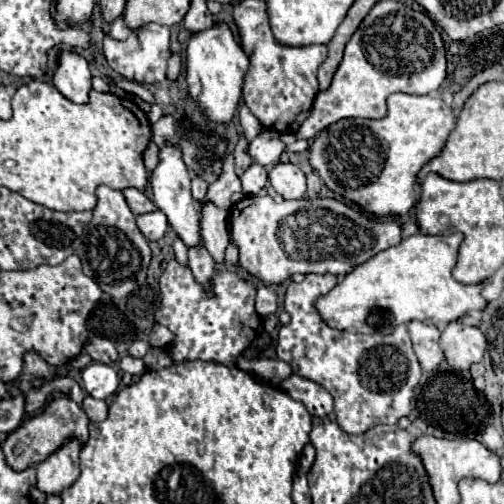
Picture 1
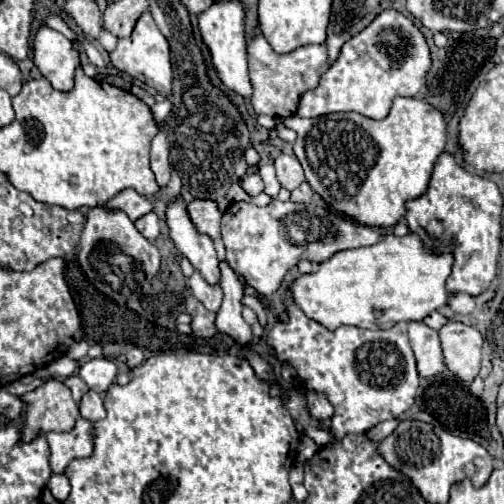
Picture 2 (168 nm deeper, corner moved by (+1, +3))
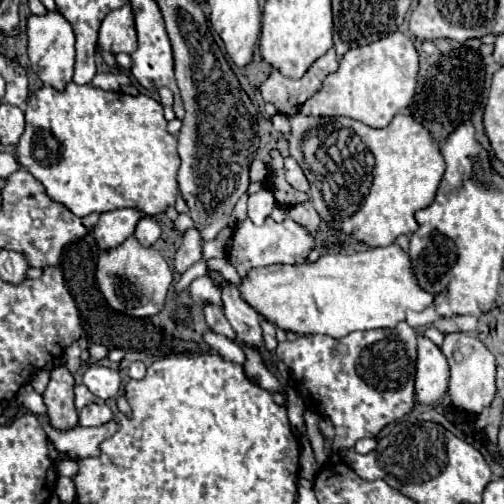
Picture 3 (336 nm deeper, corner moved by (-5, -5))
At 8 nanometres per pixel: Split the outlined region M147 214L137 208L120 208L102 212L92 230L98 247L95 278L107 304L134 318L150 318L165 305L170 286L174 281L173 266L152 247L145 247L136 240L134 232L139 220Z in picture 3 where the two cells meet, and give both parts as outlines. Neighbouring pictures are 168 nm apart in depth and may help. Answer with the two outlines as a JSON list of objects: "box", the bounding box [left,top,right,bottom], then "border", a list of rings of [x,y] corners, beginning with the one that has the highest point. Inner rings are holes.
[{"box":[92,208,147,250],"border":[[[120,208],[102,212],[95,229],[92,230],[98,249],[109,250],[122,244],[126,238],[134,235],[139,220],[147,214],[137,208]]]},{"box":[95,235,175,318],"border":[[[135,235],[129,236],[122,244],[115,246],[115,248],[109,250],[98,249],[95,278],[107,304],[113,310],[134,318],[150,318],[153,315],[157,315],[165,305],[168,292],[170,292],[170,286],[175,282],[173,266],[167,263],[164,256],[158,250],[139,244]]]}]

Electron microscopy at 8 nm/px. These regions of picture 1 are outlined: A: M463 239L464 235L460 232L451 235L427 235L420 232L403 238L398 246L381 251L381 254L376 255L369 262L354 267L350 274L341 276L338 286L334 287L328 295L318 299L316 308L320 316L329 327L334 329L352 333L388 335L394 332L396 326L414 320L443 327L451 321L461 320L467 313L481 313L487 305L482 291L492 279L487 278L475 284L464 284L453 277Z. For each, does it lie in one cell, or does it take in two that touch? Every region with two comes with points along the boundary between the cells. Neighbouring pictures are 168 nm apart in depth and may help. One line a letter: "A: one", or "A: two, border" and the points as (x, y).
A: one

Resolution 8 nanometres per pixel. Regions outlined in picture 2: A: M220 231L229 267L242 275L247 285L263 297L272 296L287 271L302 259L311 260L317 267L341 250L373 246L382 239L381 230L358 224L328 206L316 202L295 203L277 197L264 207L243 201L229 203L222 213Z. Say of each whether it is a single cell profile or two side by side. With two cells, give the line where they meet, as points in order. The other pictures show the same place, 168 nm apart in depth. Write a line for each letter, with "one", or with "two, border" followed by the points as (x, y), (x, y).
A: one

